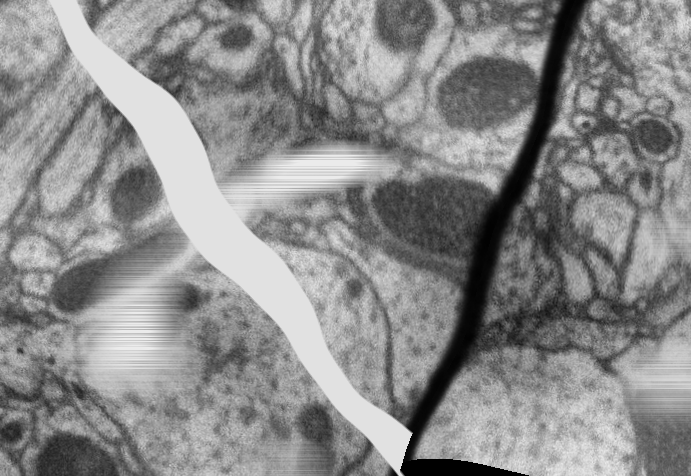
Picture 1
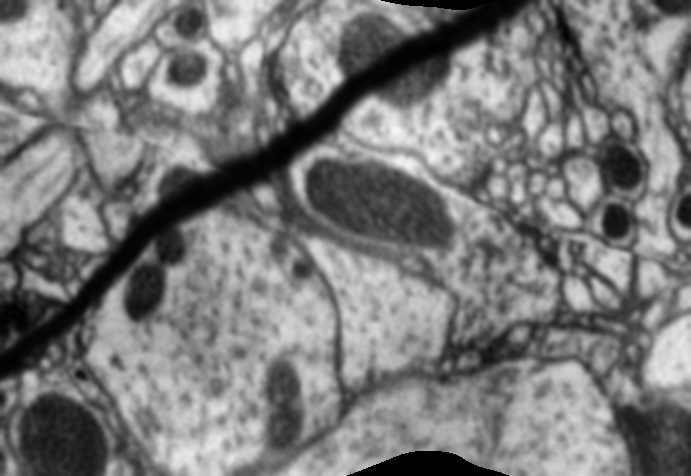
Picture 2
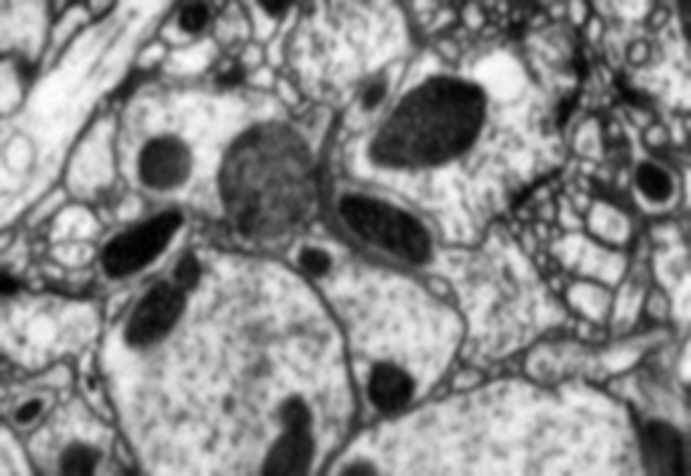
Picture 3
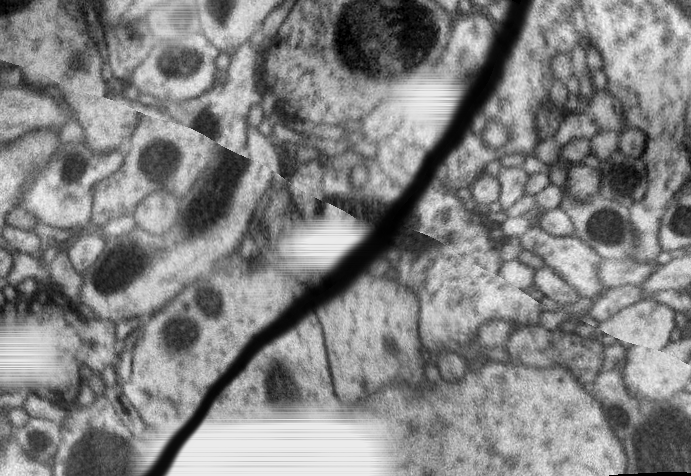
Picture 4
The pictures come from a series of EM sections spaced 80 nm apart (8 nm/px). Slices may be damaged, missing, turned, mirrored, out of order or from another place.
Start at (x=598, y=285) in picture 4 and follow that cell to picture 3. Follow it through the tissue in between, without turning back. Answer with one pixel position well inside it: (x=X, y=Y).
(x=581, y=256)

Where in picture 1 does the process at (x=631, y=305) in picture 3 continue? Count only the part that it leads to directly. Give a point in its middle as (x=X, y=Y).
(x=651, y=253)

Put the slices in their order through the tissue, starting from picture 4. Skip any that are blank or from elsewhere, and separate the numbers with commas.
4, 2, 1, 3

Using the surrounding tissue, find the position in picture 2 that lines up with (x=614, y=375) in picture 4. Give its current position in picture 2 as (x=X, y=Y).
(x=622, y=376)

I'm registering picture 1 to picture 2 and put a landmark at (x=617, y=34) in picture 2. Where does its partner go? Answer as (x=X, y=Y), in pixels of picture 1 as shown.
(x=661, y=47)

